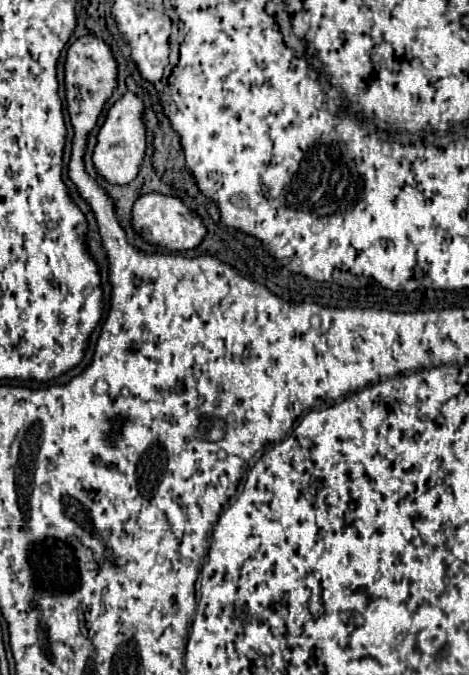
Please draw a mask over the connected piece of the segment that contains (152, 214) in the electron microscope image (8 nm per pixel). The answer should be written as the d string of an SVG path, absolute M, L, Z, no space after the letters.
M145 194L141 196L131 212L131 226L137 234L143 236L145 242L161 246L171 252L183 252L199 246L199 242L205 238L207 230L201 222L201 218L191 212L179 198L163 196L163 194Z

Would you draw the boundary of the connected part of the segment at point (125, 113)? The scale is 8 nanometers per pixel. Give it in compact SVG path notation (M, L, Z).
M131 92L123 94L107 112L107 118L97 134L97 146L93 148L93 164L99 176L109 184L129 184L139 174L139 166L145 156L145 126L143 126L143 102Z

